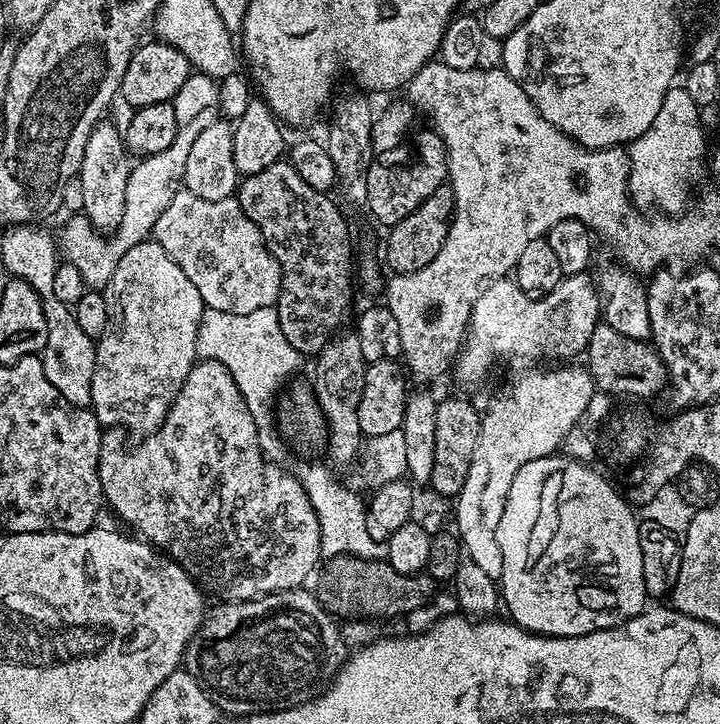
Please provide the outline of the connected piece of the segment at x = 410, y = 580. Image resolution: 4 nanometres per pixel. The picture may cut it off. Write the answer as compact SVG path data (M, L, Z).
M341 554L331 557L327 563L324 573L320 576L318 599L329 613L340 618L404 618L412 610L430 604L438 592L437 581L433 580L427 571L399 573L394 570L394 566L388 564L387 559L367 560L361 556Z

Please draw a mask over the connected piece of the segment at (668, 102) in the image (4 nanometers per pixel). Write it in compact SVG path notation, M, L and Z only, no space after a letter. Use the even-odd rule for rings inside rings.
M673 86L668 89L666 98L662 98L662 106L658 106L658 114L654 117L654 122L650 122L650 130L627 145L630 162L628 194L637 208L659 210L664 214L680 214L689 207L688 195L692 192L692 183L700 176L700 159L704 156L704 128L700 125L700 116L702 109L694 102L694 98L690 98L687 90L683 86Z

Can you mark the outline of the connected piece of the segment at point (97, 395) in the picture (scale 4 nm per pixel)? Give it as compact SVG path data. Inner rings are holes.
M151 238L143 240L138 246L130 246L130 250L120 256L106 289L106 299L109 305L114 306L114 315L110 320L112 329L99 337L96 345L90 407L101 425L108 428L139 434L155 432L182 388L182 382L186 382L186 374L190 374L192 365L197 363L196 339L206 307L204 299L202 294L198 294L198 286L186 278L182 266L178 266L178 262L162 250L160 243Z

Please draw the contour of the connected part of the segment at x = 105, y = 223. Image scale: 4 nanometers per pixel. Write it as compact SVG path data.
M102 118L96 123L94 130L90 130L90 138L86 138L86 150L78 173L82 182L83 215L98 230L114 230L122 222L129 171L130 153L121 129L115 128L108 118Z

